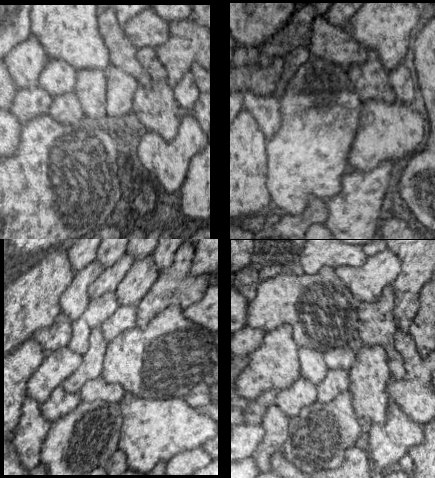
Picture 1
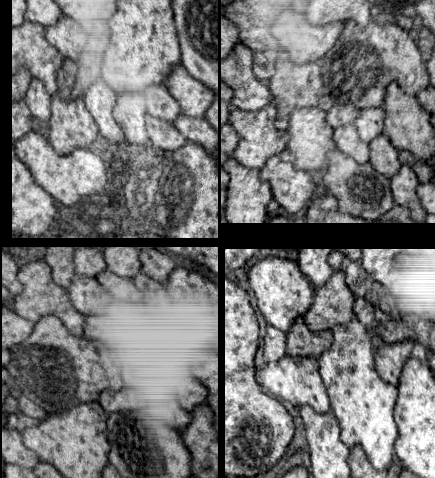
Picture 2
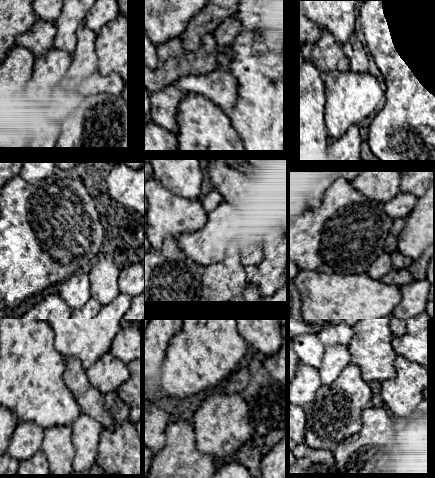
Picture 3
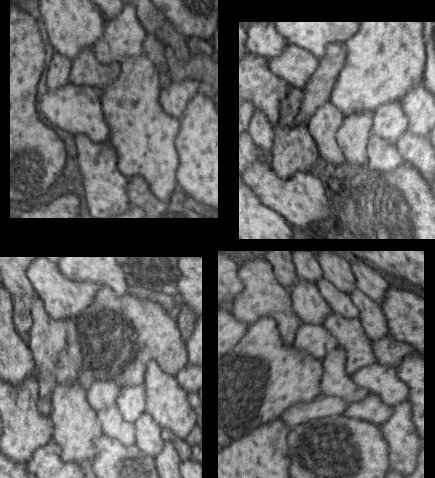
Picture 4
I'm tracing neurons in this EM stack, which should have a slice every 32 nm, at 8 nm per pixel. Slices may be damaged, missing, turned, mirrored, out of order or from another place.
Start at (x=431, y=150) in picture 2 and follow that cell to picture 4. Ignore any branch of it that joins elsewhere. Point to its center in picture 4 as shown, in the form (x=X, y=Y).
(x=164, y=400)

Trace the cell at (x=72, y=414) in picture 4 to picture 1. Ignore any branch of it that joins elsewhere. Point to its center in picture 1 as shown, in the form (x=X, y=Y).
(x=370, y=396)

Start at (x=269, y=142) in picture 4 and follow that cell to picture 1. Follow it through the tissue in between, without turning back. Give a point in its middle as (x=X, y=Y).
(x=184, y=96)

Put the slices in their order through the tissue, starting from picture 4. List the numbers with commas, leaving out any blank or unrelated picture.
4, 2, 3, 1

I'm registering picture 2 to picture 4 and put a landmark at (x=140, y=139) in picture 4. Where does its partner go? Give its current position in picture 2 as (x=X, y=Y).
(x=360, y=410)

